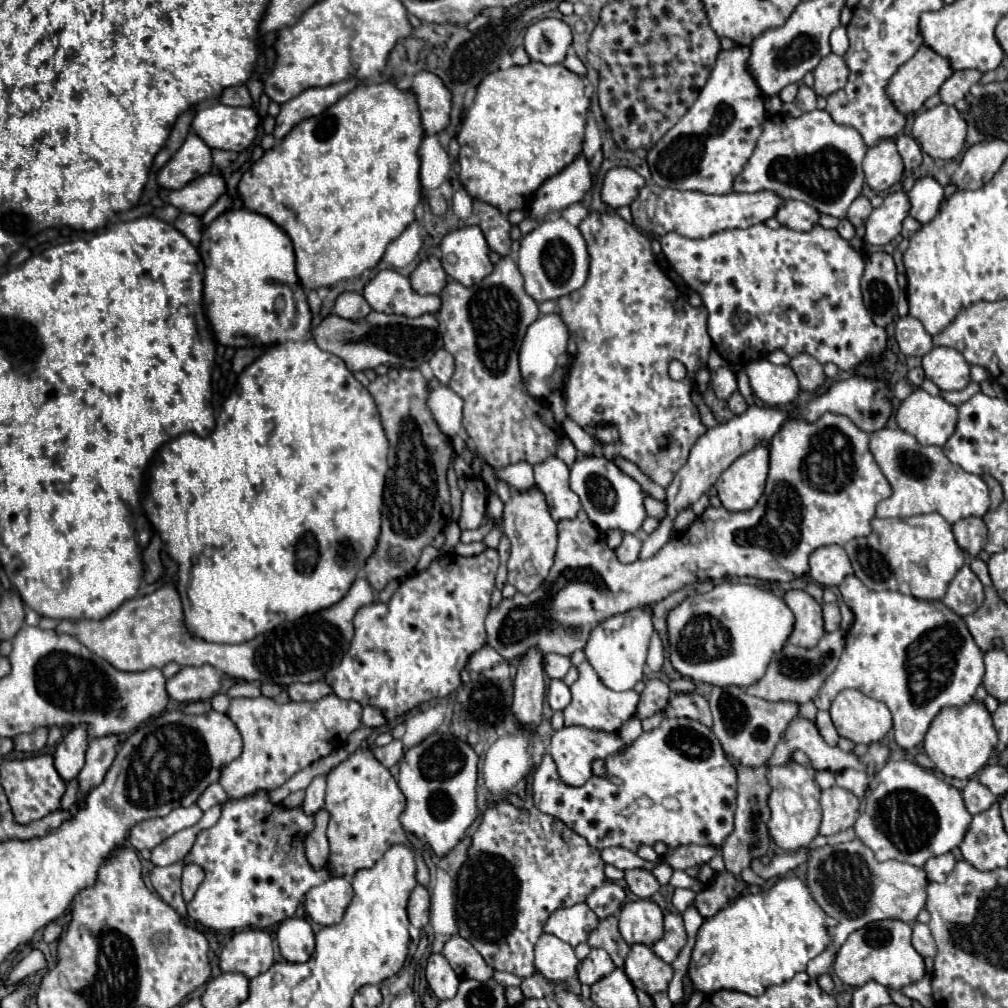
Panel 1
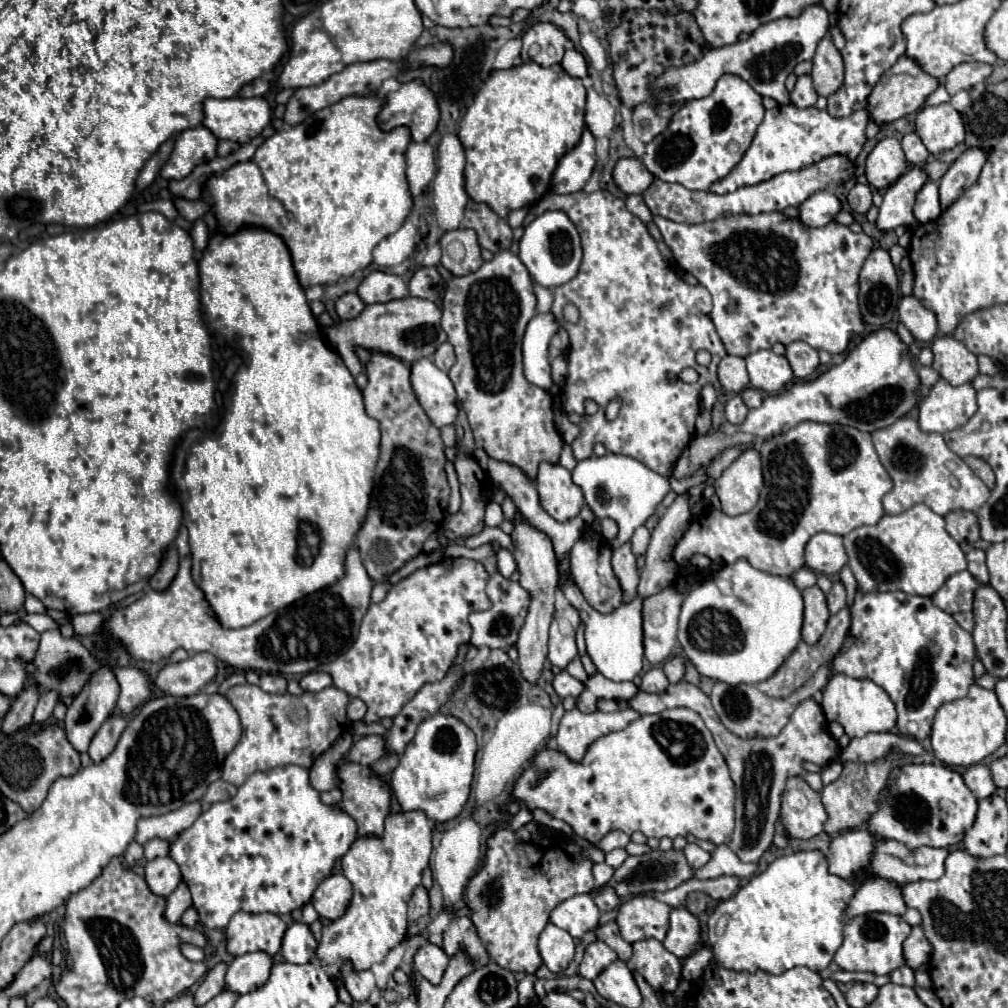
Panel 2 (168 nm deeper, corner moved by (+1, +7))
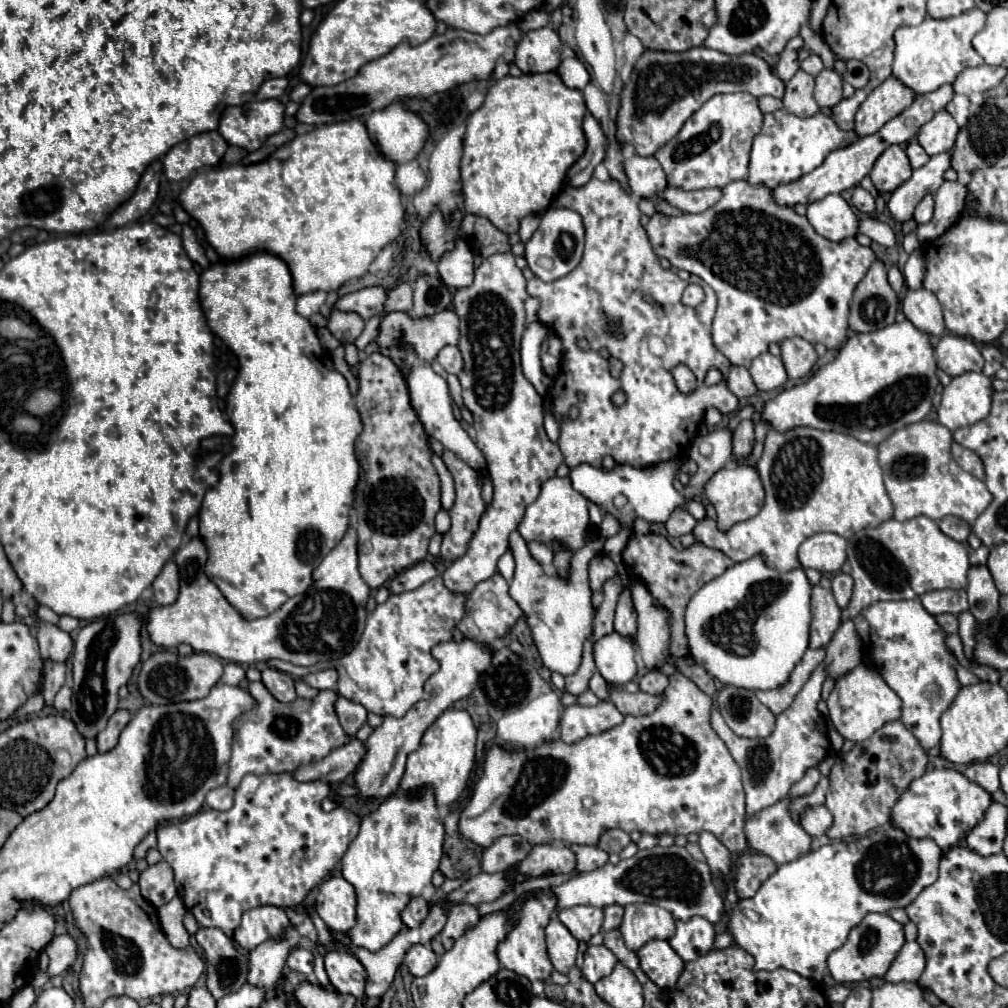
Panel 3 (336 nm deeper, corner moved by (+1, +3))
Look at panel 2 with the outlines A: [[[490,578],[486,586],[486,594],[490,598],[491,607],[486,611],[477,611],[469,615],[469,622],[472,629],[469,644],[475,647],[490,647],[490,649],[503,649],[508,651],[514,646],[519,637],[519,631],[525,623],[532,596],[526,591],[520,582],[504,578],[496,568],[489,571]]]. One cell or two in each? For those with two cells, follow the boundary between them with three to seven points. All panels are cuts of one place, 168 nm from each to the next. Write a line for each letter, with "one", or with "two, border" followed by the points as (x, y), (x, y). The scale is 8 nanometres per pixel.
A: one

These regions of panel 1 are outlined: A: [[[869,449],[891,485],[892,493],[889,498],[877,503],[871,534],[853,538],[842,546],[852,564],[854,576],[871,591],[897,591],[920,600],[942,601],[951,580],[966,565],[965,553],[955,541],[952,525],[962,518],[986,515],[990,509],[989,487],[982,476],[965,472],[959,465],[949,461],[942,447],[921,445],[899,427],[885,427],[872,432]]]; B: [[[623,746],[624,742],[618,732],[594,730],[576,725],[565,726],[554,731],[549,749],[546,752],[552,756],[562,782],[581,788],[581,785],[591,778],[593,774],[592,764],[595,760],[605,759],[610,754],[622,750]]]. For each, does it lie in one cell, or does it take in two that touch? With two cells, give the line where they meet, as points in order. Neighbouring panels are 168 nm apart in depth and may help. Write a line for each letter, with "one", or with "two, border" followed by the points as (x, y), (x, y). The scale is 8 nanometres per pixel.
A: two, border (876, 517), (905, 517), (936, 511), (948, 523), (952, 524)
B: one

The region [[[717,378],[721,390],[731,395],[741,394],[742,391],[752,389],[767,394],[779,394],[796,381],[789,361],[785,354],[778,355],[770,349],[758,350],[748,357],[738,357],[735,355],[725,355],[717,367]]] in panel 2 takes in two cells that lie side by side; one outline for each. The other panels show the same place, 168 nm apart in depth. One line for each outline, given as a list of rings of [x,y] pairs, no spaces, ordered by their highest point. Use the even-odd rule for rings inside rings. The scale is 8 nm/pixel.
[[[770,349],[758,350],[745,358],[749,386],[764,395],[779,394],[796,381],[785,354],[778,355]]]
[[[725,355],[717,367],[717,378],[721,390],[731,395],[750,389],[745,358]]]

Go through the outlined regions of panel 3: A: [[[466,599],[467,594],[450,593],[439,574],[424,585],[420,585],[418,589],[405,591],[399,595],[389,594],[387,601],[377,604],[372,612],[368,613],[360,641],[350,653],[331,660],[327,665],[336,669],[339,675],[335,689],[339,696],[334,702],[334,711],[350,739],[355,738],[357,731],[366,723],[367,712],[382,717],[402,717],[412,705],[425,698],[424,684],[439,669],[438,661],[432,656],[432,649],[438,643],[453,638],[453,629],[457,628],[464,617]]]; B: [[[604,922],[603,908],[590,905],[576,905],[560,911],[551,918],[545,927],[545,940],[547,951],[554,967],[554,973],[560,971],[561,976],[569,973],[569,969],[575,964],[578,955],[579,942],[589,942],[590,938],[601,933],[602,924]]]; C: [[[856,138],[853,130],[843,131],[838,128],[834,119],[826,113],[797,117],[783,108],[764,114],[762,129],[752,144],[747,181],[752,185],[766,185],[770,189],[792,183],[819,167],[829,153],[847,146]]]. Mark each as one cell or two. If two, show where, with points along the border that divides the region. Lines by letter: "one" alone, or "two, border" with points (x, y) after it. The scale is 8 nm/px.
A: two, border (339, 696), (345, 696), (357, 702), (366, 712)
B: two, border (556, 915), (569, 932), (579, 941)
C: one

